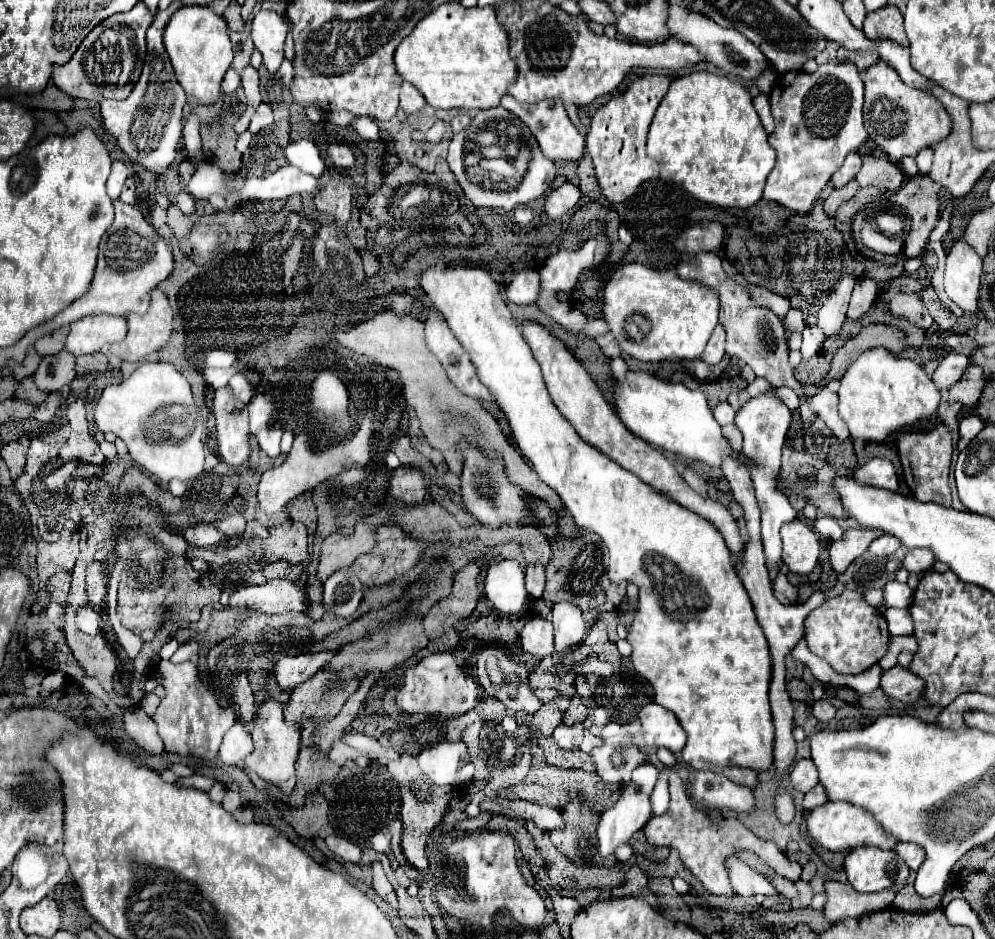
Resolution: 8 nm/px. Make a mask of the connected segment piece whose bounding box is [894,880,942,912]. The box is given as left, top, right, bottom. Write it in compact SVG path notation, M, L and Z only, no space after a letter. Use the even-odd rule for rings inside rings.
M910 880L904 888L900 888L896 892L896 900L894 900L894 908L902 908L902 910L908 910L908 912L924 912L924 910L930 910L930 908L936 908L940 904L942 896L936 894L936 896L930 896L930 898L922 898L916 894L914 890L914 882Z

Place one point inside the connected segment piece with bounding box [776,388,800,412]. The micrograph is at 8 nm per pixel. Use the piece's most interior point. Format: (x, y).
(790, 399)

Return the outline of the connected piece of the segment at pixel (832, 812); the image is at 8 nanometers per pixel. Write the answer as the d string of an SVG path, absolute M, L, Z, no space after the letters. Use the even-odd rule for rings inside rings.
M826 802L810 810L806 818L806 834L818 846L830 852L846 852L858 846L876 846L882 850L892 850L892 846L896 844L896 838L888 838L888 834L884 834L880 826L872 822L870 814L864 814L864 810L860 810L858 806L848 806L848 802Z

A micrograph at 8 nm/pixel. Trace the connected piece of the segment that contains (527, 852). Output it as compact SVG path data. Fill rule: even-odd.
M509 821L509 827L511 834L515 837L523 856L531 861L530 870L532 870L532 874L534 874L534 876L538 876L538 870L540 870L540 866L538 865L544 865L546 861L537 850L532 837L524 825L519 821Z

